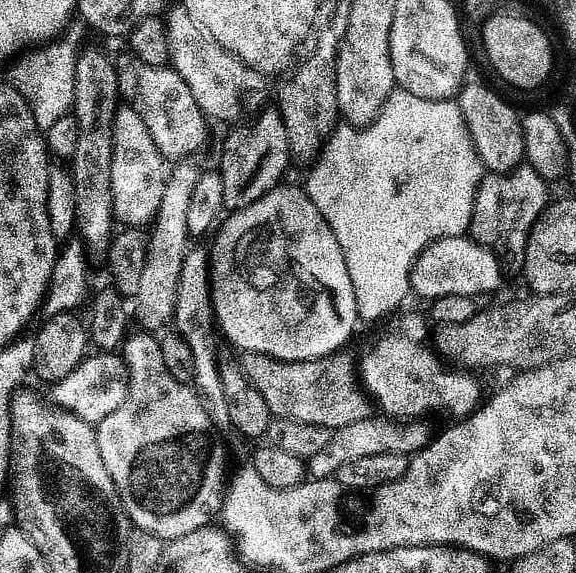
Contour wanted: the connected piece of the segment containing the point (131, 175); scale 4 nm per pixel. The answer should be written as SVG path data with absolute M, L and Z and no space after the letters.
M121 108L116 116L114 130L112 161L114 218L121 226L144 229L151 226L159 215L171 179L173 164L164 153L158 151L150 129L136 108Z

